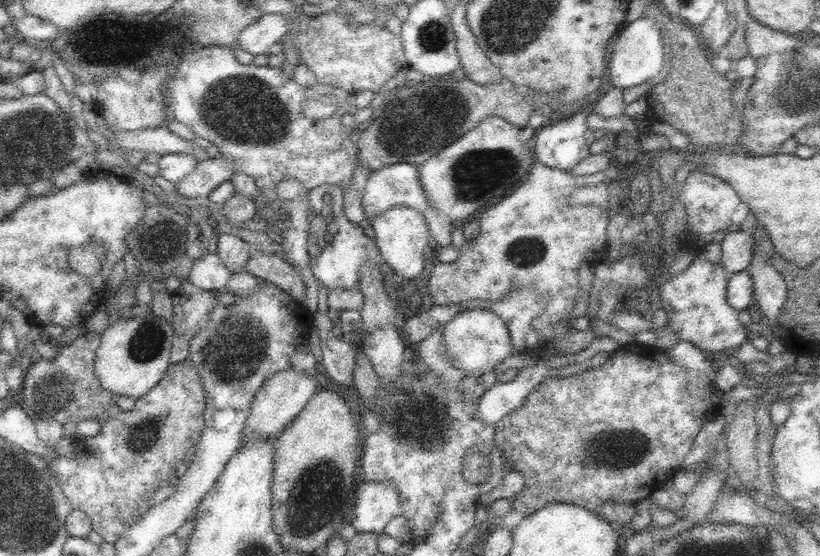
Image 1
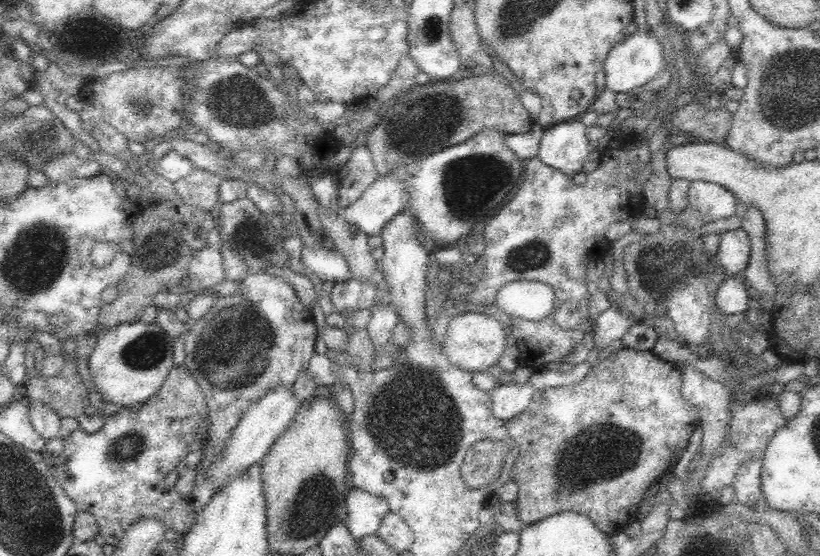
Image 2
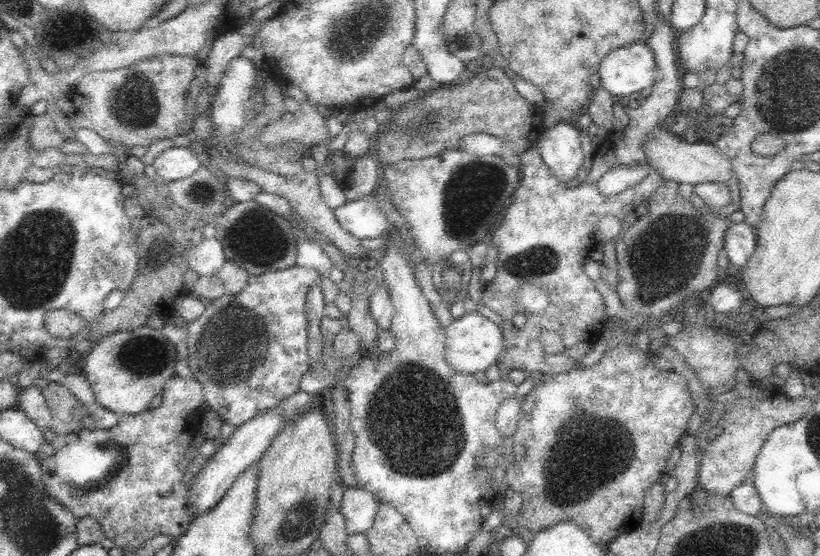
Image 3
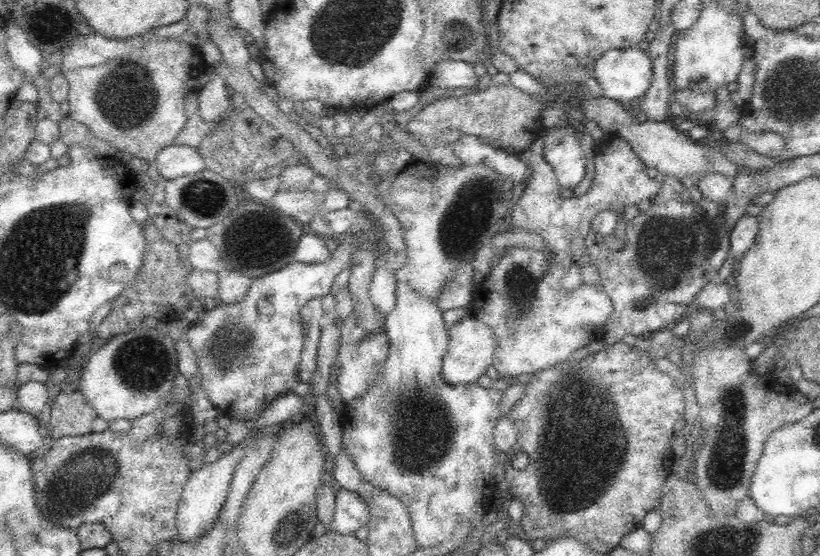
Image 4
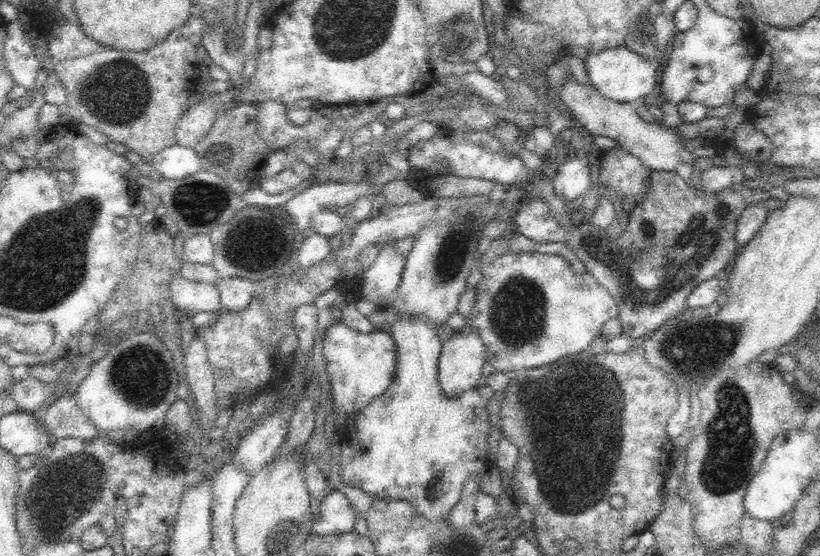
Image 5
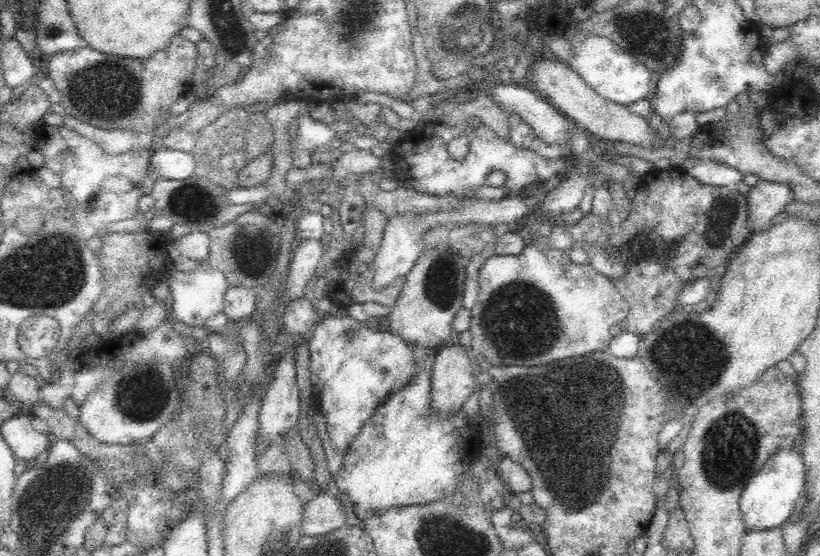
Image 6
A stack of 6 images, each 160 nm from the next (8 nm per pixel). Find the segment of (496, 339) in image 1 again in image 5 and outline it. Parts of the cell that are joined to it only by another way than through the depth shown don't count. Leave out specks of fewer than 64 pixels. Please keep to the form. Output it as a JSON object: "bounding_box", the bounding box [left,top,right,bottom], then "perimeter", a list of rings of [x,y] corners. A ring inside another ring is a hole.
{"bounding_box":[439,332,486,398],"perimeter":[[[453,332],[444,340],[439,356],[439,384],[448,398],[459,398],[464,392],[478,387],[478,379],[482,376],[486,349],[483,340],[472,332]]]}

